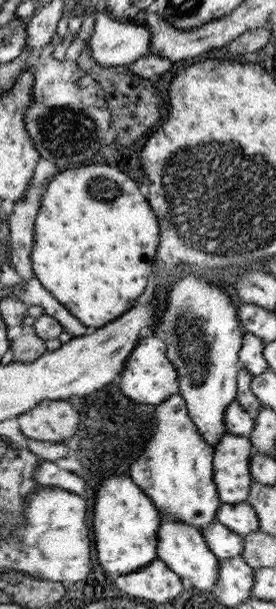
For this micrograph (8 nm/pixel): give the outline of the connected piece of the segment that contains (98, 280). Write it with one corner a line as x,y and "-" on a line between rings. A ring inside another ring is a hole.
85,165
77,169
69,167
63,173
59,171
47,183
40,203
33,227
31,269
43,289
47,289
59,305
63,305
90,330
103,327
105,323
123,315
143,293
149,263
159,243
157,217
151,213
147,201
139,195
135,183
119,169
105,165

